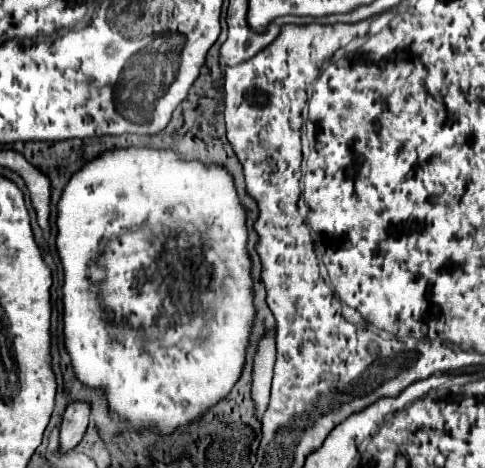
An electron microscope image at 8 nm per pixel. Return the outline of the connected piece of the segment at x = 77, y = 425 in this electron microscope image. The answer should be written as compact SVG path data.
M72 400L62 416L60 426L60 442L64 452L76 448L76 444L82 440L88 428L88 422L90 422L90 402Z

